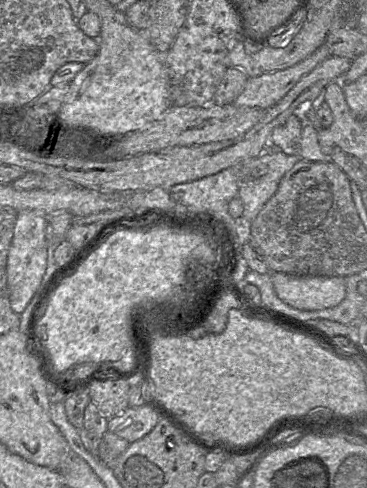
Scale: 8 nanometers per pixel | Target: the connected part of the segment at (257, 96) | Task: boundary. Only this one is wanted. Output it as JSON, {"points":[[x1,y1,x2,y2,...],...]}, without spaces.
{"points":[[325,44,311,55,289,68,247,79,234,104,241,107,267,110,277,104,306,74,327,59,330,50]]}

